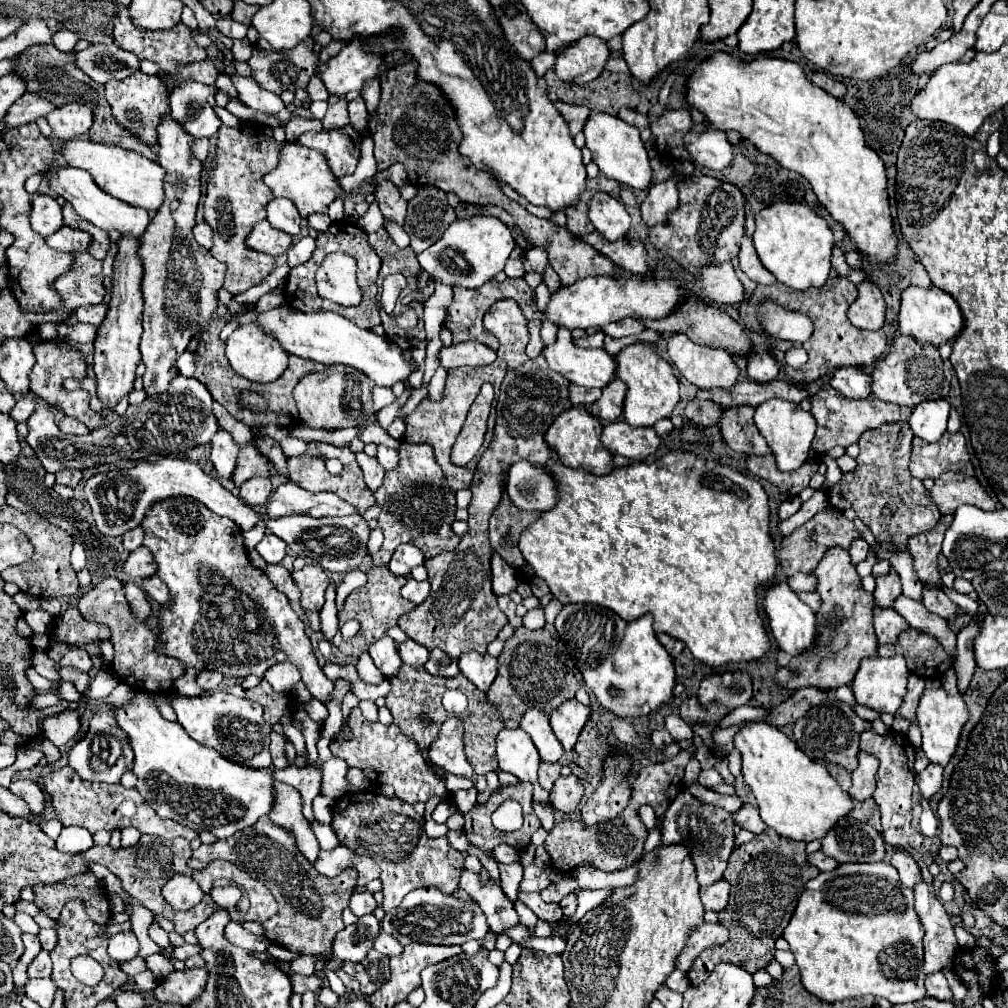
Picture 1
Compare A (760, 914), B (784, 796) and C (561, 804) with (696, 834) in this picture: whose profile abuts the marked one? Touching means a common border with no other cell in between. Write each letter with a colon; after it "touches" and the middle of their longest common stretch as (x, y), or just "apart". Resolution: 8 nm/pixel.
A: touches (727, 864)
B: apart
C: apart

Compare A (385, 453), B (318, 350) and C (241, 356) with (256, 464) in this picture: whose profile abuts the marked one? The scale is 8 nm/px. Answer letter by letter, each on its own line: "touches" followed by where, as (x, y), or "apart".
A: apart
B: apart
C: apart

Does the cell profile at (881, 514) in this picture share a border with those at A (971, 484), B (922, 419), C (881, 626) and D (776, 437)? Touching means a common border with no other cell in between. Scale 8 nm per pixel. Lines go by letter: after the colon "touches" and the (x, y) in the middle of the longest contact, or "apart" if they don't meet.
A: touches (934, 502)
B: touches (912, 430)
C: apart
D: apart

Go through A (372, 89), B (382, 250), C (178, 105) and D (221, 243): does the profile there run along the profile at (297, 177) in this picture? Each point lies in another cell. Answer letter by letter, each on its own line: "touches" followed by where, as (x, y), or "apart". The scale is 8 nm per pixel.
A: apart
B: apart
C: apart
D: touches (270, 171)

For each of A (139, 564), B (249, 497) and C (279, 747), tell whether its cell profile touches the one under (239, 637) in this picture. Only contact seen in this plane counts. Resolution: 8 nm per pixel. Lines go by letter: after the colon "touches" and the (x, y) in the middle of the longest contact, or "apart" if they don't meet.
A: touches (153, 557)
B: apart
C: apart

